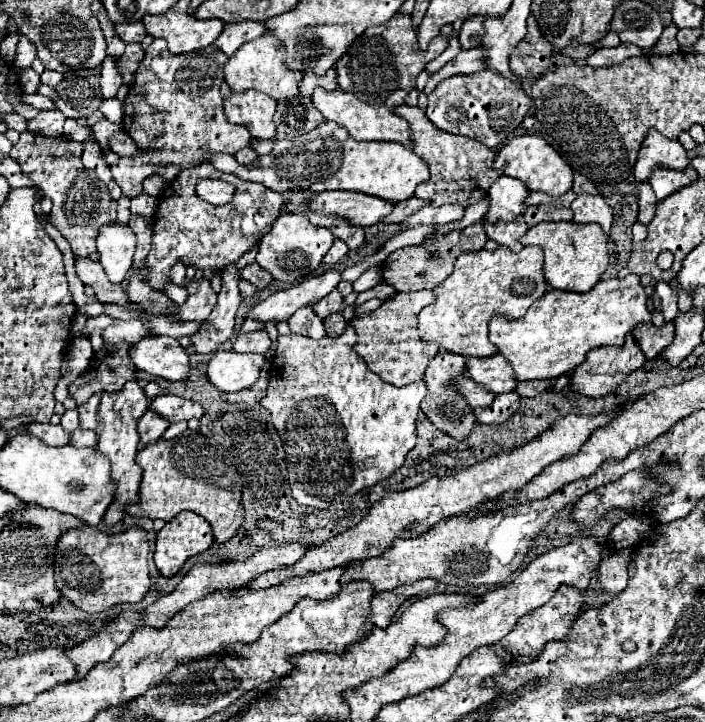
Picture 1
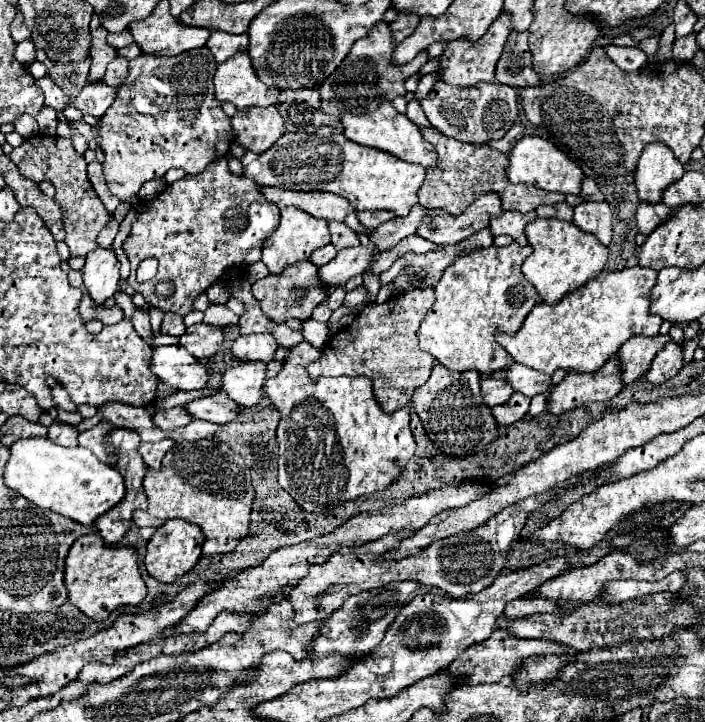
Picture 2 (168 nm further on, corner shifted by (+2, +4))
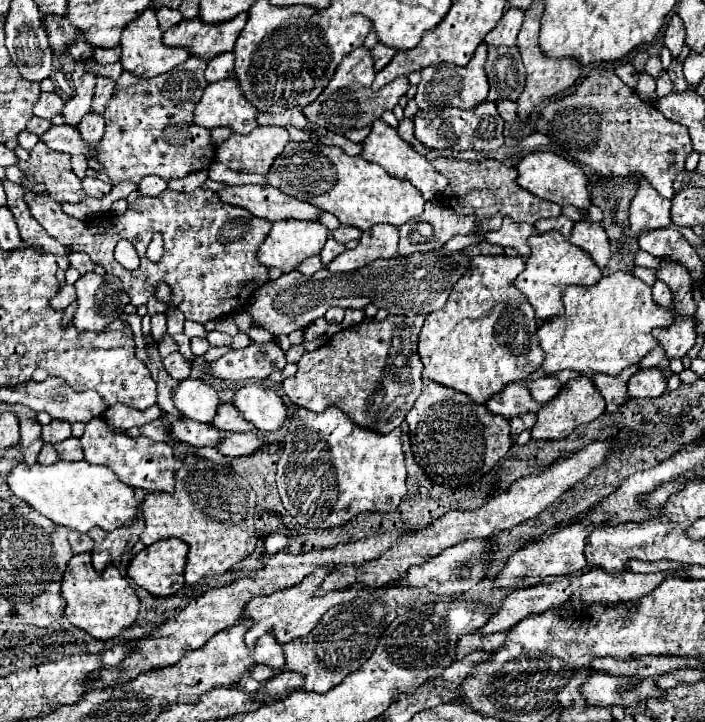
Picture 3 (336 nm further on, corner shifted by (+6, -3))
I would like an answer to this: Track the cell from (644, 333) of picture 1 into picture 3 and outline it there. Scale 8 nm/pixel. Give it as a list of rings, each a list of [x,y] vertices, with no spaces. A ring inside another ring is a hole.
[[[632,366],[622,370],[618,376],[604,376],[604,378],[594,378],[596,388],[600,390],[600,394],[606,400],[606,412],[616,412],[622,402],[626,400],[626,386],[630,376],[634,376],[636,372],[640,372],[640,366]]]

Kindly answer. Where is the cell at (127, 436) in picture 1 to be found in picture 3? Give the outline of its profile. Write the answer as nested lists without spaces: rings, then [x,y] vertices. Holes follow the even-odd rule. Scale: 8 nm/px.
[[[142,514],[128,528],[116,528],[112,532],[104,532],[102,528],[92,528],[88,532],[88,536],[94,540],[92,564],[94,564],[96,572],[102,572],[120,554],[130,552],[142,532],[144,532],[144,516]]]

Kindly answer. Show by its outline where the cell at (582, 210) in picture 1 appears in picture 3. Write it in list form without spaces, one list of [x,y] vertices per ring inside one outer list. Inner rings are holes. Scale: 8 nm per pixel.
[[[578,220],[574,224],[574,230],[570,234],[570,242],[582,250],[586,250],[592,260],[604,268],[610,258],[610,242],[604,232],[602,222],[592,222],[592,220]]]

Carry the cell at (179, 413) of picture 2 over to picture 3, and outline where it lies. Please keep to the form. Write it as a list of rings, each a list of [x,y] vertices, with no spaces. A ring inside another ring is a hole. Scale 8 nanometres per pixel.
[[[180,416],[170,422],[170,436],[192,446],[216,446],[216,442],[222,438],[222,432],[210,424],[200,424]]]

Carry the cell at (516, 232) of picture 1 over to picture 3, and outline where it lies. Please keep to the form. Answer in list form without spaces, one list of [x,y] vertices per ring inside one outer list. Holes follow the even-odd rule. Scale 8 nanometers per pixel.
[[[504,218],[504,224],[500,230],[496,232],[486,232],[484,238],[490,244],[498,244],[498,246],[512,246],[518,250],[520,256],[530,256],[530,246],[528,246],[528,238],[532,234],[536,234],[538,230],[532,224],[526,222],[514,222],[512,218]]]

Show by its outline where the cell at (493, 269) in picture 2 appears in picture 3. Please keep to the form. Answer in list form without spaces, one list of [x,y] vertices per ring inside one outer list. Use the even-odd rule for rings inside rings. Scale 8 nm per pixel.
[[[476,256],[468,272],[454,284],[446,304],[426,316],[420,338],[418,354],[424,364],[424,378],[450,386],[468,394],[474,402],[484,404],[492,394],[500,392],[514,380],[528,378],[542,364],[544,352],[536,340],[536,314],[526,296],[514,286],[516,276],[524,270],[522,256]]]

